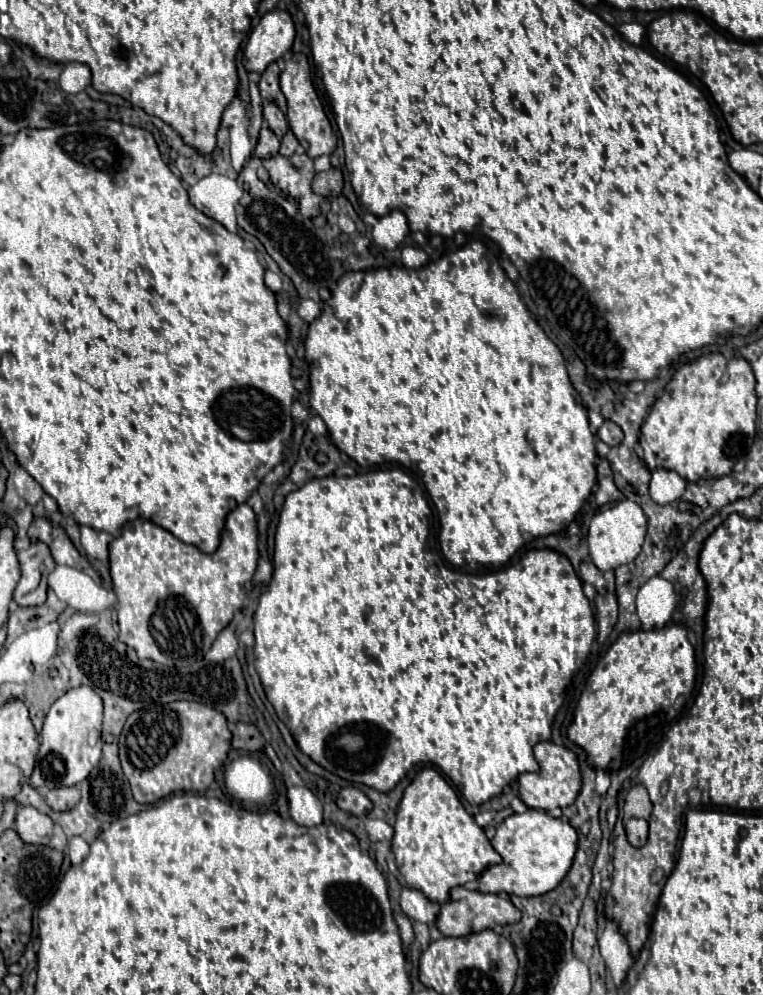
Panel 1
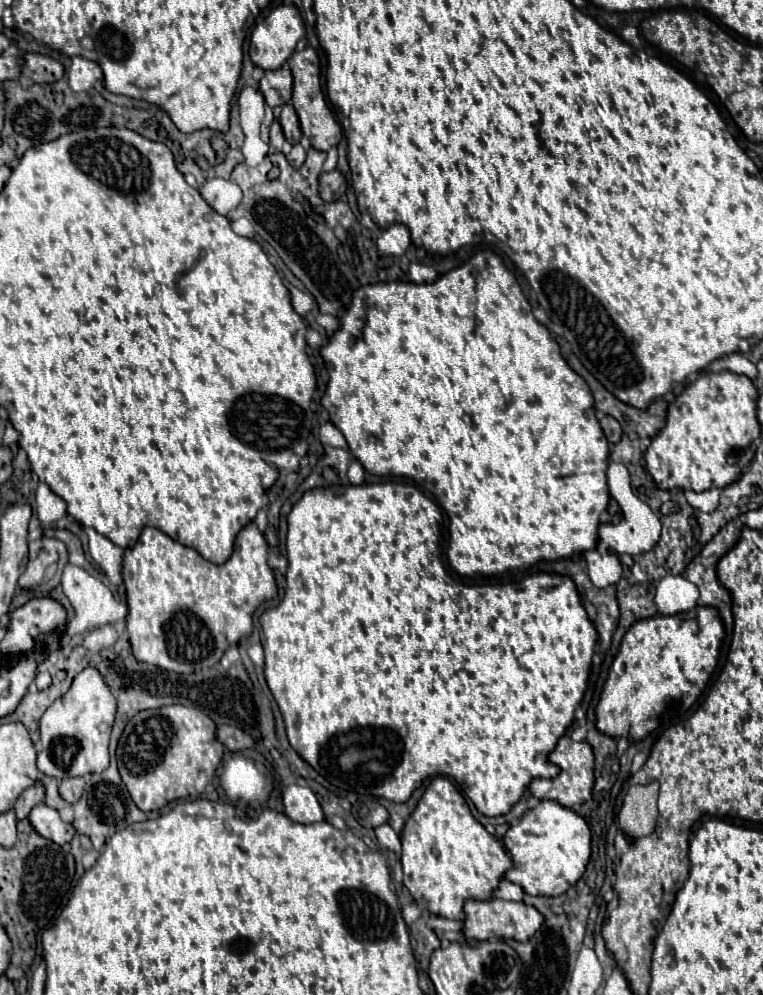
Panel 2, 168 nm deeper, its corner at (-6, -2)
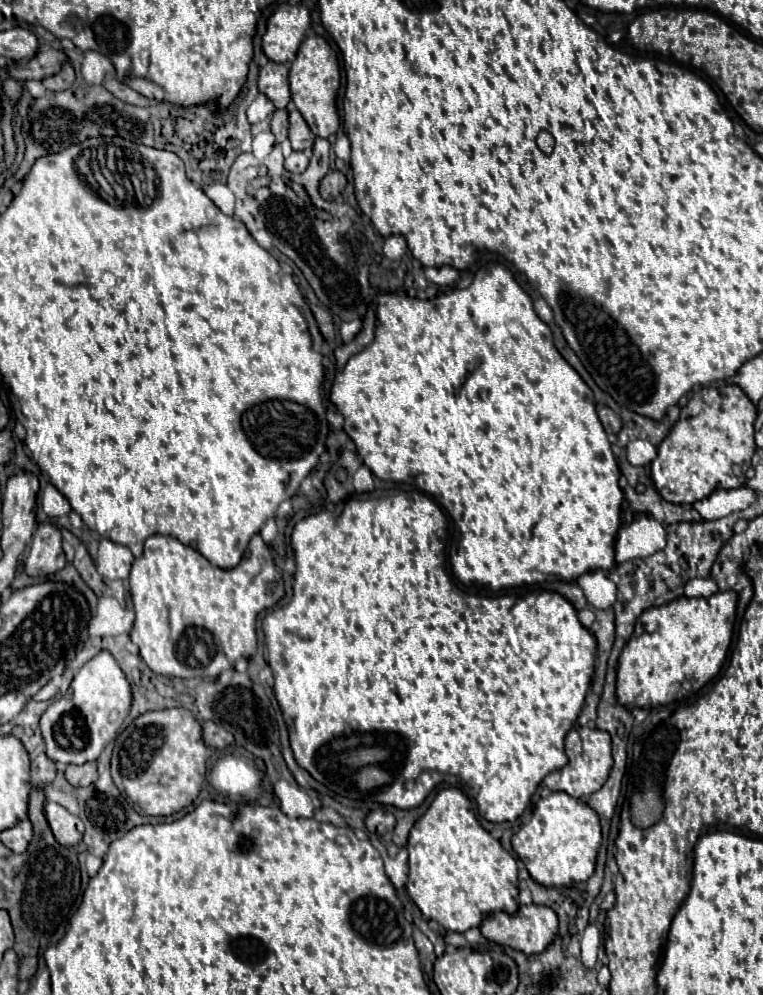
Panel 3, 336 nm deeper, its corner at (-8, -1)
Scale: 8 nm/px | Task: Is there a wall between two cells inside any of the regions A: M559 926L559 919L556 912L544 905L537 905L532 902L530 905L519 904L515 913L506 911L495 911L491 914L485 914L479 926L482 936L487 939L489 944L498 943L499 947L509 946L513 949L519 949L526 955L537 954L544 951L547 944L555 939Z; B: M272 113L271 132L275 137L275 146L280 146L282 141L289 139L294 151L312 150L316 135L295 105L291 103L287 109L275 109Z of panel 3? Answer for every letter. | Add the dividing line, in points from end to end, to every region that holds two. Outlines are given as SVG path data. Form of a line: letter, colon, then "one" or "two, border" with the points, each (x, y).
A: one
B: two, border (287, 109), (288, 124), (288, 138)

